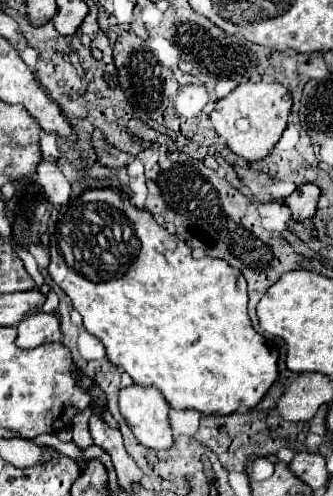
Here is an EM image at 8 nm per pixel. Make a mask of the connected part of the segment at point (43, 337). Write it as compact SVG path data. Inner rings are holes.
M40 312L36 316L24 318L18 324L18 336L16 336L18 348L36 348L40 344L60 342L60 340L62 340L62 330L54 314Z

